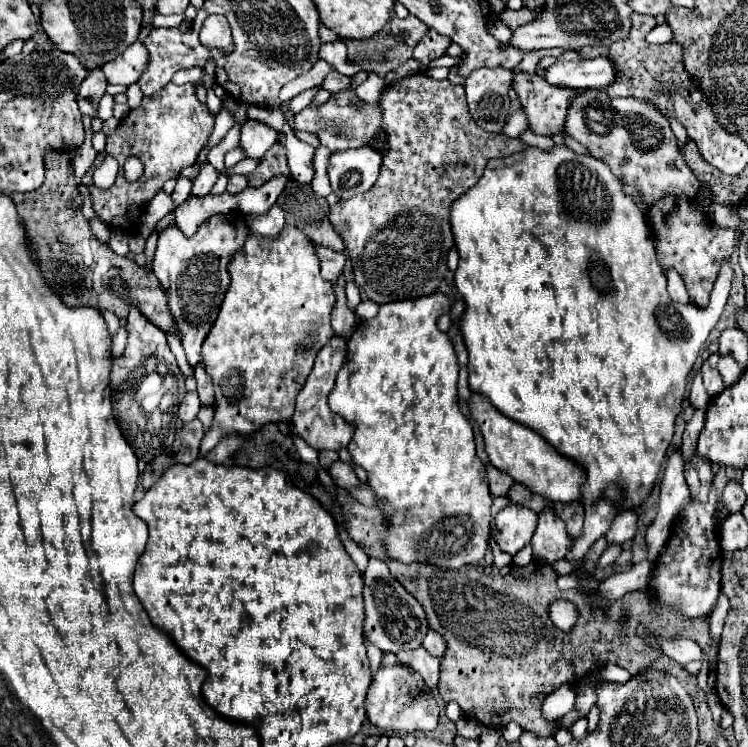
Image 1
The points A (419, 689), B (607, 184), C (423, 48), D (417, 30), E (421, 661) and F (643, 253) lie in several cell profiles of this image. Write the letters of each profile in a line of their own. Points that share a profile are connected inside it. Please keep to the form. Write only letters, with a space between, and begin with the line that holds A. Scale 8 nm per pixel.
A
B F
C
D
E

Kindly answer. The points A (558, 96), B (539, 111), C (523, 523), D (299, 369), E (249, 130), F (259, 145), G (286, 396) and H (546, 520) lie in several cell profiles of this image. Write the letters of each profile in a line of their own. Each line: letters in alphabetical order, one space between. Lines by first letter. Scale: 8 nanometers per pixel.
A B
C
D G
E F
H

